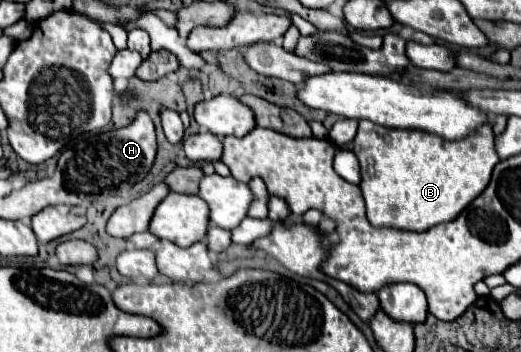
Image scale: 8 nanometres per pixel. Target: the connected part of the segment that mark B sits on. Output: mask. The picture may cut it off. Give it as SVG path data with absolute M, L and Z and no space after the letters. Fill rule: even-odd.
M359 120L359 130L351 146L361 162L363 176L359 188L365 198L369 224L375 228L425 232L441 222L455 220L489 184L491 170L499 162L491 144L491 128L483 128L475 140L447 144L447 140L427 136L425 132L379 128L379 124ZM383 136L389 136L391 144L385 144ZM367 158L373 160L371 176L367 176Z

